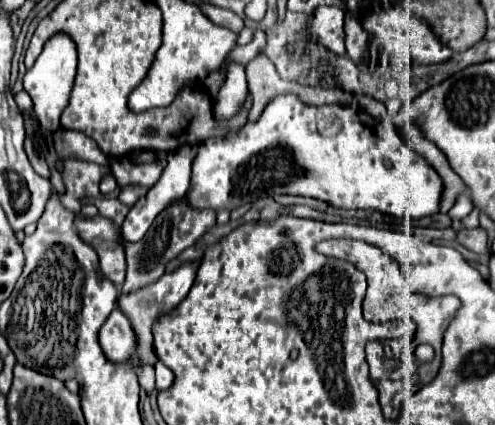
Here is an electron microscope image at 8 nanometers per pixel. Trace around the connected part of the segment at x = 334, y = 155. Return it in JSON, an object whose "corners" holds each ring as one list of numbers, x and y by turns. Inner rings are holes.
{"corners":[[281,94,281,96,275,96,263,110,263,114,255,120,255,122,245,122,241,126,241,130,235,130,235,132,229,132,227,136,215,136,213,140,205,140,199,148,197,146,181,146,177,149,177,152,173,152,169,156,169,166,165,166,159,182,153,186,153,190,149,190,145,194,145,198,139,198,137,204,130,209,122,226,122,236,127,242,137,242,145,236,145,232,149,230,151,222,155,220,155,216,171,202,177,202,179,198,185,196,187,192,187,202,193,206,193,208,213,208,213,210,221,210,221,208,227,208,227,210,233,210,233,208,239,208,243,204,249,204,257,198,263,198,263,196,277,196,277,194,295,194,295,196,309,196,309,198,317,198,317,200,323,200,335,208,343,208,343,210,379,210,383,214,391,214,391,216,405,216,405,218,423,218,423,216,431,216,435,212,439,212,439,202,441,202,441,188,443,188,443,180,441,176,435,172,435,168,431,164,427,164,427,160,419,154,413,152,413,148,409,148,409,144,403,140,401,134,389,134,389,140,381,140,377,136,377,128,379,128,379,120,375,120,373,116,369,116,365,110,361,108,349,108,349,106,341,106,341,104,323,104,323,106,313,106,313,104,305,104,297,94],[335,124,341,124,339,130,335,130]]}

